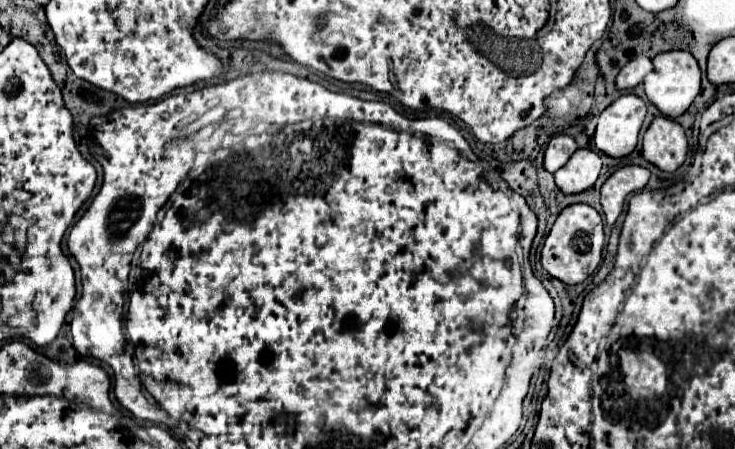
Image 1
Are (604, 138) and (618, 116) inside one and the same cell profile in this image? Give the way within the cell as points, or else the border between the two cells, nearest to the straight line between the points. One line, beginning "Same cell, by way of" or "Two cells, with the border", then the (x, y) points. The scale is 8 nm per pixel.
Same cell, by way of (608, 128)

